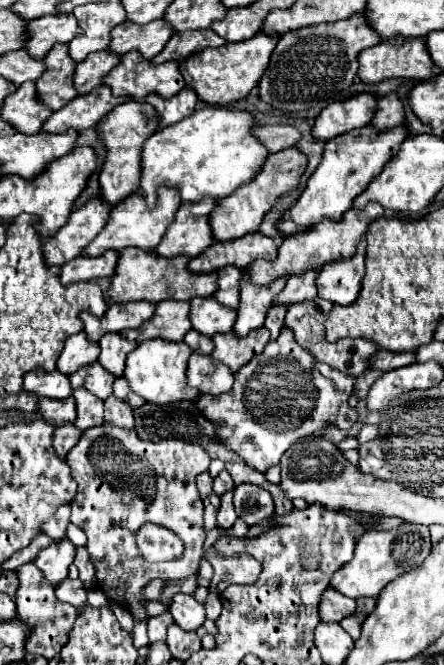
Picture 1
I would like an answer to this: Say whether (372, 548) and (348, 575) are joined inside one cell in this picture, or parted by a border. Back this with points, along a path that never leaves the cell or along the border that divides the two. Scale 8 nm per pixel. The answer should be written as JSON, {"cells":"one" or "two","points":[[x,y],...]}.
{"cells":"one","points":[[358,561]]}

